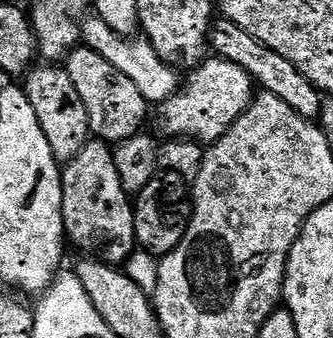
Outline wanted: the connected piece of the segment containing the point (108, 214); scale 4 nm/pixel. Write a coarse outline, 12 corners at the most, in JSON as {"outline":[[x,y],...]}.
{"outline":[[107,142],[62,169],[69,244],[122,267],[134,207]]}

